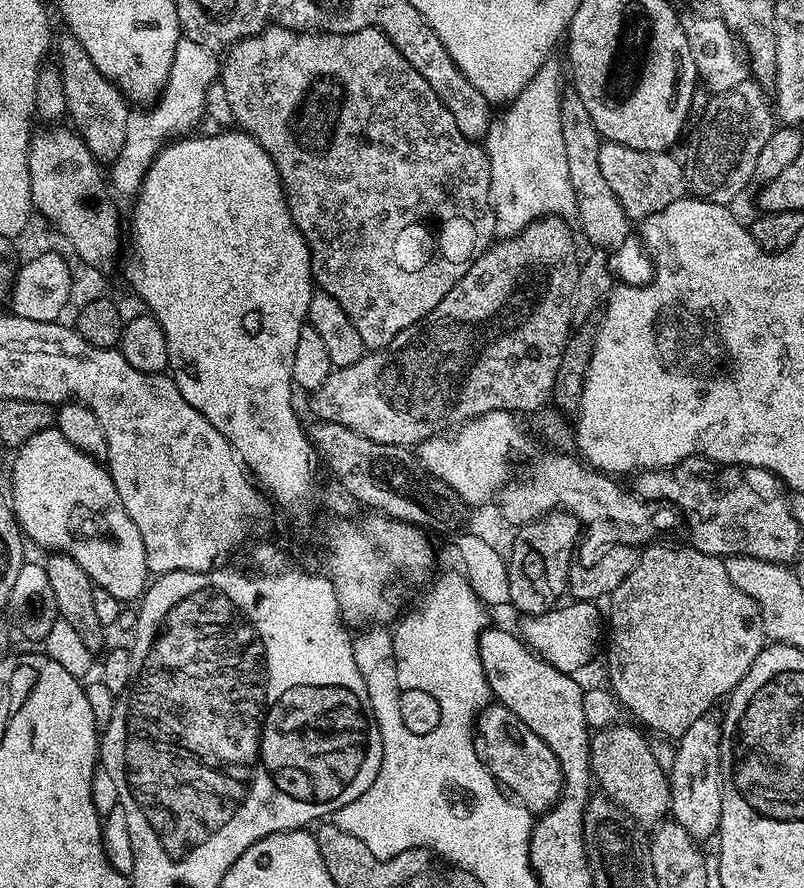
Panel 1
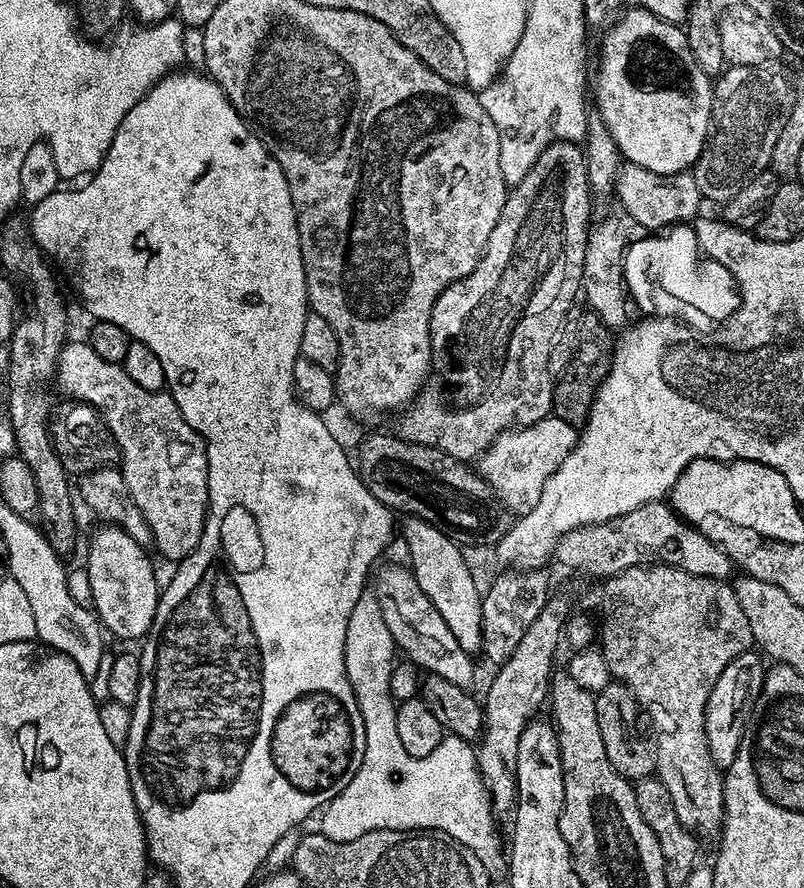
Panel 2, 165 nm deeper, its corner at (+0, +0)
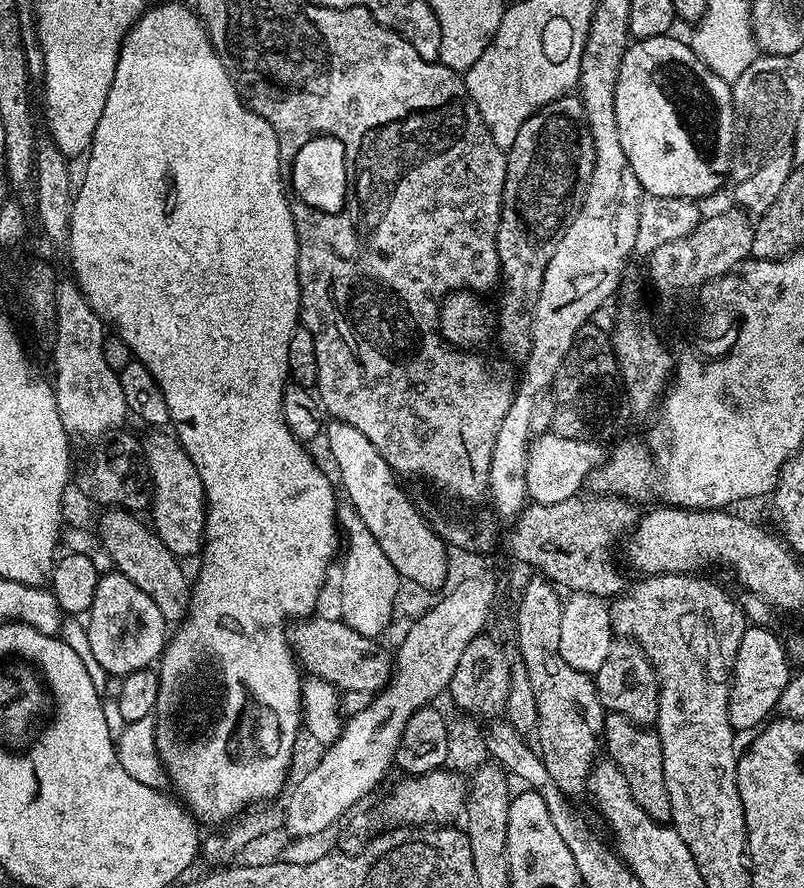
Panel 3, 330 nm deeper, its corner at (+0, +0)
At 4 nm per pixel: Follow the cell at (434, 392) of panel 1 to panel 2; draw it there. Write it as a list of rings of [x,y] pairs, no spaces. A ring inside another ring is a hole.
[[[559,140],[554,142],[550,146],[546,146],[546,150],[542,150],[542,154],[538,154],[538,162],[534,162],[534,166],[530,166],[530,174],[526,174],[526,178],[522,178],[522,182],[518,182],[509,191],[506,202],[502,206],[502,214],[498,214],[498,222],[494,226],[494,230],[490,230],[490,238],[486,242],[486,250],[482,254],[482,258],[478,262],[478,266],[470,274],[466,274],[466,278],[461,280],[455,280],[452,285],[446,290],[442,290],[442,294],[436,300],[436,305],[432,311],[432,317],[430,318],[430,342],[432,343],[432,351],[434,353],[434,371],[429,375],[428,379],[424,381],[424,387],[420,389],[420,392],[416,395],[415,400],[411,401],[399,413],[400,421],[397,422],[396,428],[394,428],[395,435],[400,439],[406,441],[408,444],[421,444],[422,446],[430,446],[431,448],[437,448],[442,450],[446,454],[450,454],[450,458],[455,460],[462,460],[465,462],[472,462],[479,458],[484,451],[488,449],[498,437],[513,428],[525,428],[530,426],[534,422],[544,420],[550,415],[553,415],[552,411],[552,394],[554,391],[554,375],[550,370],[550,350],[554,346],[555,338],[559,333],[560,328],[564,322],[569,319],[570,313],[568,311],[572,308],[572,303],[575,302],[576,296],[578,300],[578,293],[582,288],[582,281],[584,279],[584,259],[586,258],[586,246],[588,245],[588,233],[590,231],[590,221],[592,216],[592,199],[594,199],[593,193],[588,186],[588,171],[586,170],[586,162],[584,161],[584,150],[579,143],[570,140]]]

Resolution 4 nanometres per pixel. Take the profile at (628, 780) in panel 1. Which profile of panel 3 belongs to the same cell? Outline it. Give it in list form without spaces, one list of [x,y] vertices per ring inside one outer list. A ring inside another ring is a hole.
[[[613,639],[610,654],[606,654],[606,662],[602,662],[594,679],[596,693],[605,710],[641,726],[655,725],[660,709],[660,680],[656,676],[655,666],[648,661],[648,656],[635,640]]]

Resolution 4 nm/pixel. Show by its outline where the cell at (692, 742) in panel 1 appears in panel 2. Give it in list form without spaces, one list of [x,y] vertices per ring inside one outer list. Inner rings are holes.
[[[759,651],[743,652],[738,654],[738,658],[734,658],[734,662],[730,662],[730,666],[726,666],[726,670],[722,670],[718,682],[714,682],[714,690],[710,690],[710,698],[706,702],[704,729],[712,760],[721,770],[727,770],[734,762],[734,754],[738,754],[744,728],[752,717],[752,707],[756,705],[764,685],[765,671],[766,660]]]

